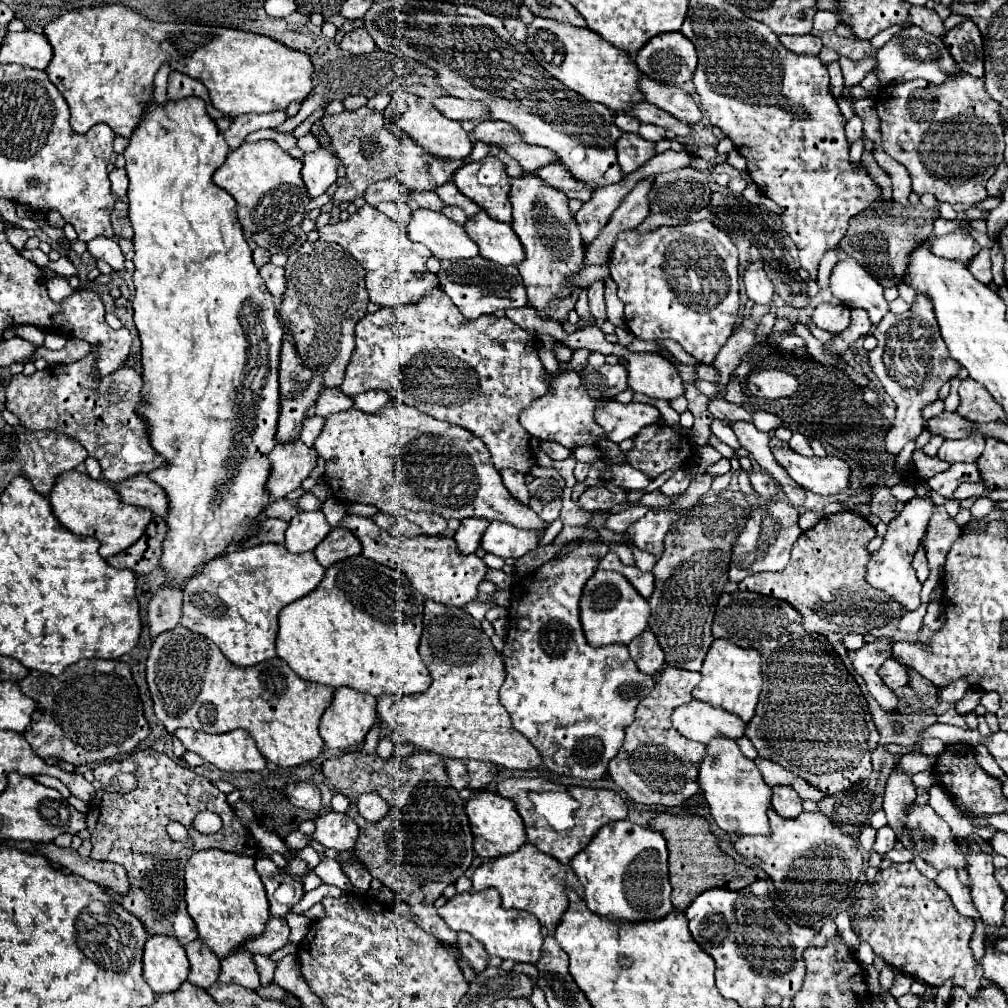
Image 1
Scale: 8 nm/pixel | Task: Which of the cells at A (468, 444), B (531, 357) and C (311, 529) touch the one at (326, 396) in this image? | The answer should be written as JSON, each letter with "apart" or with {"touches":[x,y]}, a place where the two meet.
{"A":{"touches":[337,411]},"B":{"touches":[344,393]},"C":"apart"}

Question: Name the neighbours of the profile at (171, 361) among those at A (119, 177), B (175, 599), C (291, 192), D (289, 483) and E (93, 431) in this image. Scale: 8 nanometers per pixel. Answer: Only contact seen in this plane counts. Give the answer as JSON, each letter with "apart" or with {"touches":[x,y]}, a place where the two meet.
{"A":{"touches":[128,180]},"B":{"touches":[171,588]},"C":{"touches":[230,195]},"D":{"touches":[270,471]},"E":{"touches":[146,428]}}

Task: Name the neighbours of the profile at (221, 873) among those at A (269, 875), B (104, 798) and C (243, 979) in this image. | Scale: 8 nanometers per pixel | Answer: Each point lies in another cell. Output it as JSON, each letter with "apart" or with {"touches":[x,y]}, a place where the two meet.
{"A":{"touches":[263,886]},"B":{"touches":[184,879]},"C":{"touches":[230,953]}}

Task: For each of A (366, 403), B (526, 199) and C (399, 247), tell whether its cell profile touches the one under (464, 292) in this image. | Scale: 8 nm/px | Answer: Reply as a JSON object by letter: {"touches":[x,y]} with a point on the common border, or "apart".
{"A":"apart","B":{"touches":[523,284]},"C":{"touches":[438,279]}}

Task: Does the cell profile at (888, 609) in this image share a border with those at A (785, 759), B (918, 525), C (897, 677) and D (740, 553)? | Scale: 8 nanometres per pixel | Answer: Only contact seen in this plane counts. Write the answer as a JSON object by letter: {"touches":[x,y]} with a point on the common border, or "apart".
{"A":{"touches":[784,601]},"B":{"touches":[879,589]},"C":"apart","D":{"touches":[775,571]}}

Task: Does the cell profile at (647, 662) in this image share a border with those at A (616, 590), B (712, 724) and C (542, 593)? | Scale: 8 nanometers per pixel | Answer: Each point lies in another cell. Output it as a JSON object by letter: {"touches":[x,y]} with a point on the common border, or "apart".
{"A":{"touches":[636,636]},"B":"apart","C":{"touches":[635,664]}}

